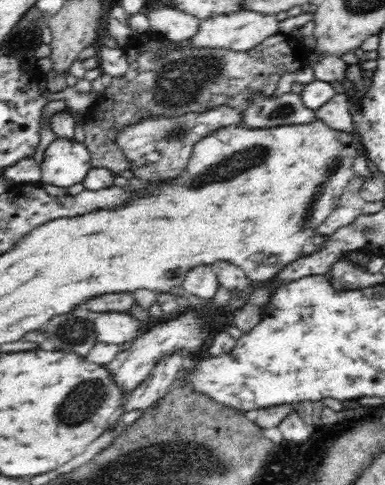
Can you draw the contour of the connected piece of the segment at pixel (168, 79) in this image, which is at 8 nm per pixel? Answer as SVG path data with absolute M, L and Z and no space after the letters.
M136 33L123 47L127 71L113 79L112 86L99 97L95 107L83 115L84 145L91 152L95 168L121 172L129 169L115 144L117 132L143 116L180 116L203 113L221 105L242 109L253 92L272 96L279 79L303 69L311 54L310 46L297 35L273 35L247 51L229 48L199 48L193 44L163 39L157 33Z

